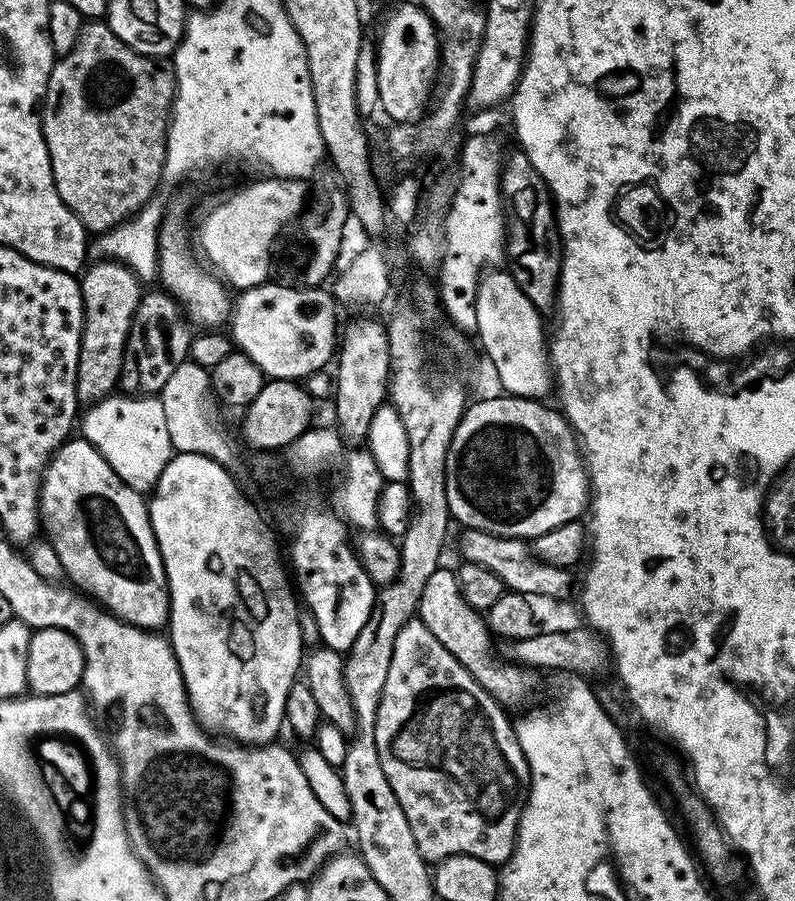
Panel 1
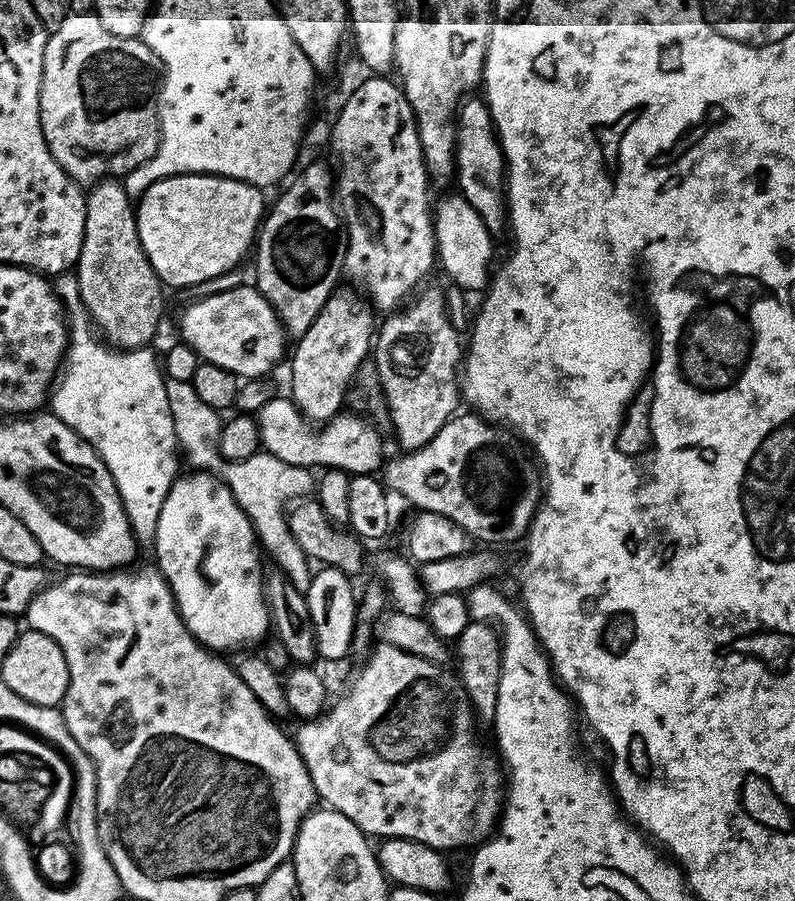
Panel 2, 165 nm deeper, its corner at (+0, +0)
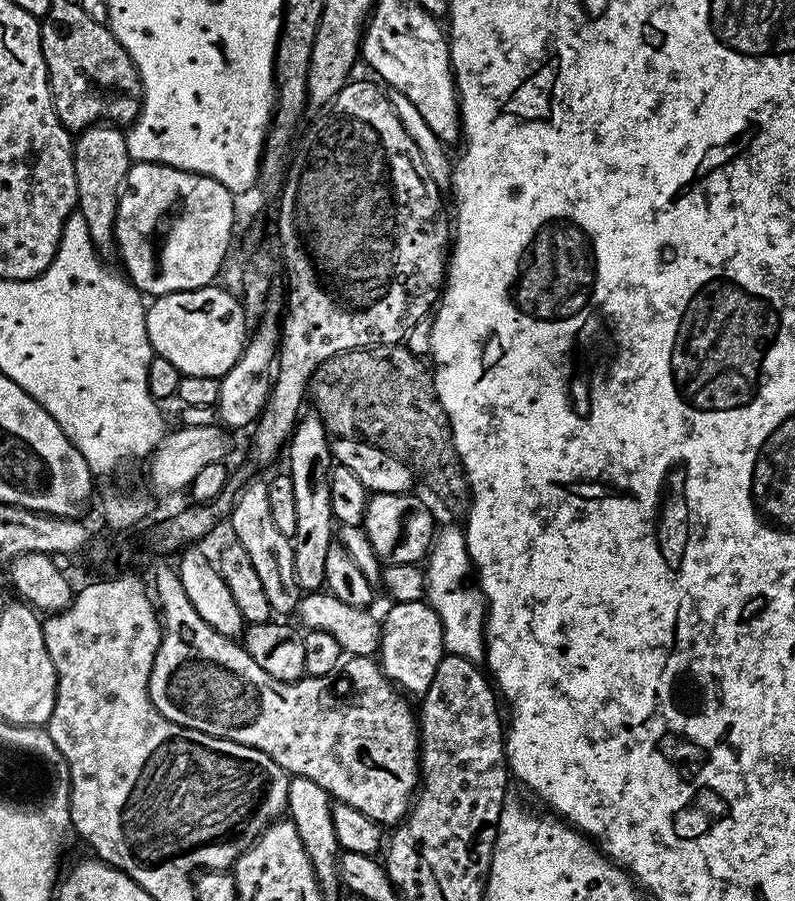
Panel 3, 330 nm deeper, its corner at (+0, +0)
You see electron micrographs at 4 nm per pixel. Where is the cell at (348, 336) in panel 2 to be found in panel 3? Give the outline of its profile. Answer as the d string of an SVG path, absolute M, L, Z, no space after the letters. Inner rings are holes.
M315 414L301 415L298 423L293 427L290 437L290 443L286 448L286 456L288 452L288 468L286 468L287 475L292 477L293 490L294 490L294 507L295 517L297 518L297 529L294 530L294 534L290 537L292 541L292 549L294 550L294 574L296 575L296 581L300 587L301 593L311 593L325 587L324 575L326 574L326 554L329 553L330 546L334 541L334 528L332 532L332 524L334 525L334 517L332 515L332 507L330 506L330 484L328 477L330 475L330 469L333 467L334 461L332 459L332 449L330 447L330 433L324 429L324 423L321 422L320 417Z

